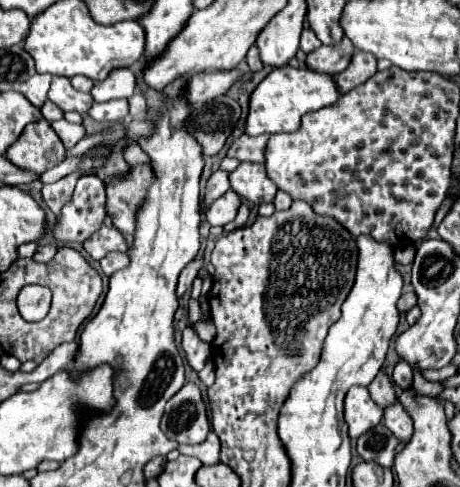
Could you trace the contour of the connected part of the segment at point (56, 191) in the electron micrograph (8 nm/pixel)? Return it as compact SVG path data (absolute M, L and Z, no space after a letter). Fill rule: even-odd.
M73 171L73 173L69 173L67 177L63 177L63 179L59 179L55 185L45 185L43 187L43 199L45 199L45 203L49 205L49 209L57 215L59 213L59 209L61 209L61 205L65 205L67 201L69 201L69 197L71 197L71 193L73 193L73 189L75 189L75 183L77 183L77 177L81 177L81 175L87 175L87 173L93 173L93 171Z

